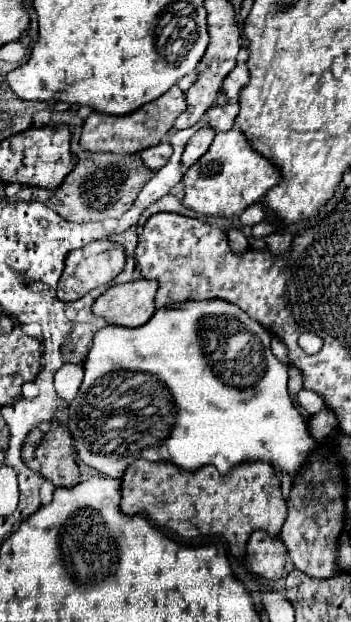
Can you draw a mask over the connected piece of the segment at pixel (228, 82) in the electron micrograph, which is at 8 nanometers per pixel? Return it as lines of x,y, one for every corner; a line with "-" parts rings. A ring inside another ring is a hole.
241,64
237,66
223,82
223,90
225,90
225,96
227,100
231,98
239,98
239,92
245,88
245,84
249,82
249,74
247,74
247,66

